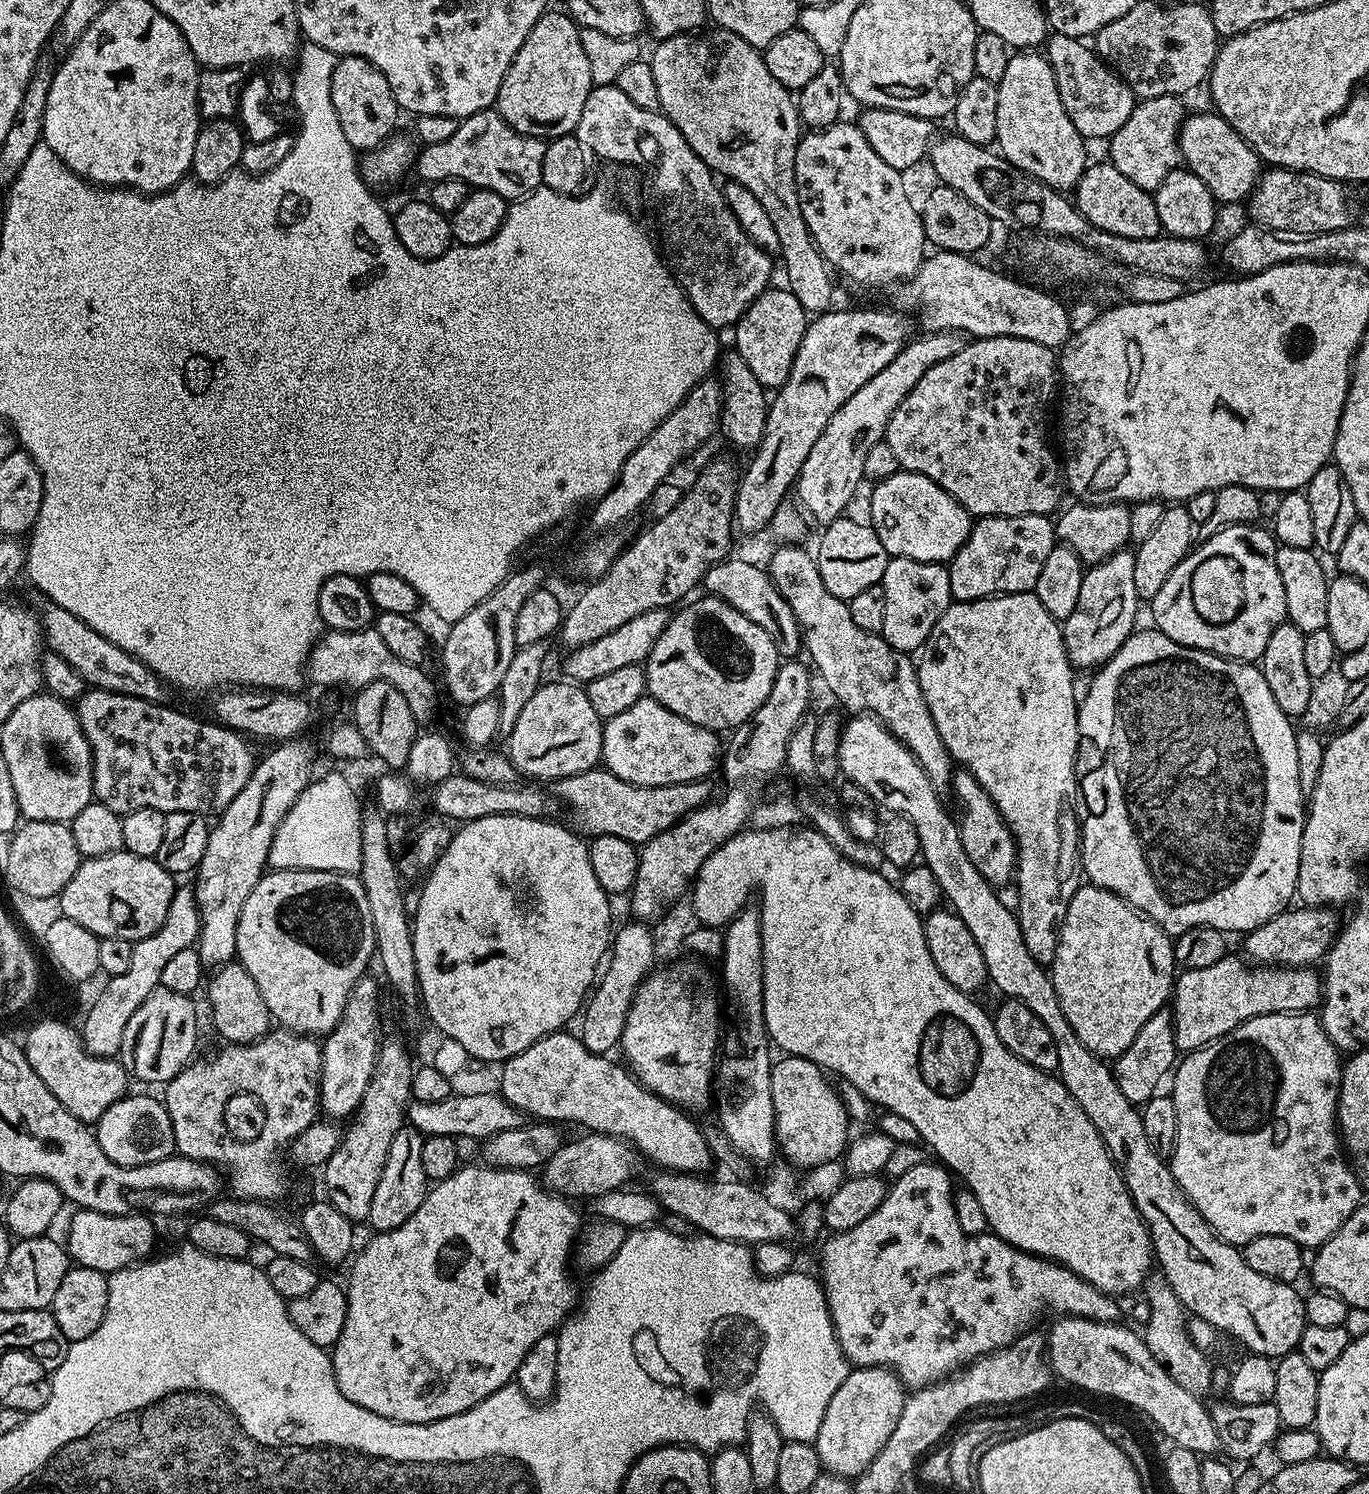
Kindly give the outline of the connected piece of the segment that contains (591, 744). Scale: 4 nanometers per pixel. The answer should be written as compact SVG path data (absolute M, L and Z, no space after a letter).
M575 682L563 683L541 683L536 689L534 698L530 698L522 714L518 714L518 722L514 722L514 730L506 737L506 744L508 744L506 755L521 777L533 776L536 779L533 781L536 782L544 782L540 780L555 782L570 774L578 774L595 768L601 763L604 724L594 710L594 706L590 706L587 691Z

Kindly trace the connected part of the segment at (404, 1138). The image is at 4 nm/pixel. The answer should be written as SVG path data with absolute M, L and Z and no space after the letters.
M402 1126L394 1134L394 1142L390 1142L390 1154L382 1170L382 1178L378 1178L378 1190L374 1190L374 1202L370 1202L367 1223L372 1224L373 1233L389 1232L402 1226L402 1222L406 1222L406 1218L410 1218L410 1214L414 1214L414 1210L418 1210L418 1206L424 1201L430 1187L430 1182L422 1170L424 1138L417 1128L411 1126Z

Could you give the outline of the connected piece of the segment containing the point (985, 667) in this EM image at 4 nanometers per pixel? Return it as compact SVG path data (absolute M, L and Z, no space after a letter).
M1015 592L1009 596L987 596L985 600L954 602L944 611L942 618L938 618L934 630L930 630L928 641L924 643L923 648L919 649L916 673L918 686L922 686L922 698L926 698L930 718L934 718L934 726L938 726L938 734L942 734L942 742L946 750L953 761L963 771L971 774L982 786L982 790L986 790L986 794L990 794L994 806L1004 816L1004 821L1008 823L1008 829L1016 840L1014 877L1014 889L1016 888L1017 892L1016 904L1014 903L1016 921L1020 924L1022 939L1026 941L1026 950L1030 950L1030 954L1039 964L1051 965L1060 937L1060 924L1066 918L1070 898L1074 898L1074 894L1082 886L1082 872L1078 867L1081 821L1078 819L1078 775L1076 776L1076 751L1079 748L1081 751L1082 741L1078 715L1078 692L1076 696L1076 684L1072 681L1074 669L1066 654L1061 621L1054 619L1046 610L1046 606L1042 606L1042 602L1032 592Z

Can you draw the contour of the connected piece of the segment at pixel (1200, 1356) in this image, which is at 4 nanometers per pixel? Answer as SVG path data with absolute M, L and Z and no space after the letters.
M1154 1268L1148 1273L1141 1288L1143 1299L1150 1306L1150 1320L1144 1326L1142 1337L1150 1354L1162 1367L1186 1390L1197 1397L1203 1397L1203 1392L1212 1384L1212 1364L1209 1353L1203 1352L1189 1338L1187 1332L1187 1311L1181 1300L1174 1294L1173 1287L1163 1271Z

